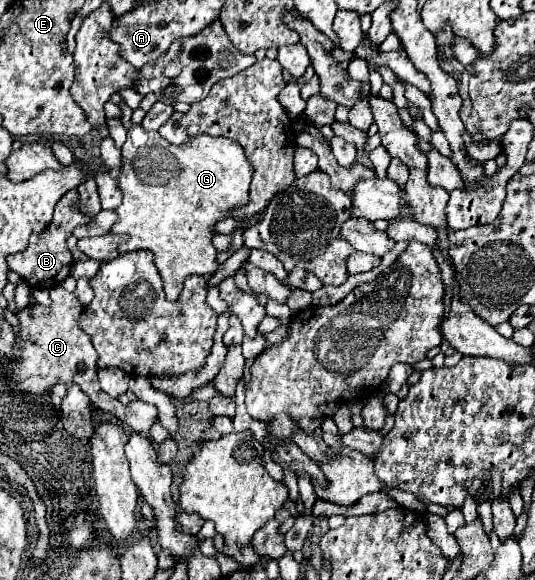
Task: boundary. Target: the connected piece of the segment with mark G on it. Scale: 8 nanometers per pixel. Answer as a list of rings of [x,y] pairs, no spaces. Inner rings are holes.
[[[132,125],[128,129],[128,139],[122,147],[122,157],[124,157],[124,163],[122,163],[122,171],[120,171],[120,177],[118,177],[118,185],[122,189],[122,203],[116,207],[116,213],[118,213],[118,221],[114,223],[112,227],[112,233],[126,233],[130,235],[128,243],[120,245],[120,253],[128,253],[128,251],[136,251],[136,249],[148,249],[154,253],[154,263],[156,263],[156,269],[162,277],[162,283],[164,283],[164,293],[166,293],[166,299],[170,301],[176,301],[180,297],[180,291],[184,287],[184,281],[186,277],[190,275],[212,275],[220,269],[220,263],[216,261],[216,247],[212,245],[212,239],[214,239],[214,225],[224,219],[226,215],[230,215],[234,209],[238,207],[244,207],[248,203],[248,189],[250,189],[250,163],[246,161],[246,155],[244,155],[244,149],[236,143],[236,141],[230,141],[226,137],[210,137],[206,133],[198,135],[196,139],[192,139],[192,143],[188,145],[182,145],[182,147],[176,147],[172,143],[168,143],[166,139],[162,139],[158,135],[158,131],[144,131],[142,125]]]

